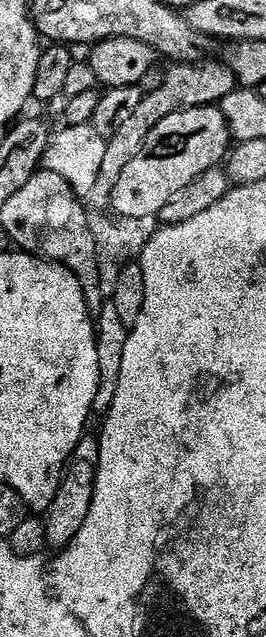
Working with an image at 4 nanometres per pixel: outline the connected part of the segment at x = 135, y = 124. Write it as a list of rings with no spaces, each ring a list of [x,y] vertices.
[[[229,63],[179,64],[171,67],[164,78],[164,86],[160,90],[152,90],[143,95],[129,116],[123,119],[118,129],[109,136],[104,152],[104,163],[100,166],[100,178],[96,178],[96,186],[90,192],[89,203],[109,205],[112,190],[116,190],[116,182],[120,182],[120,174],[124,174],[124,166],[136,158],[136,154],[144,146],[148,134],[168,114],[183,112],[189,108],[209,108],[221,105],[222,99],[236,90],[234,72]]]

